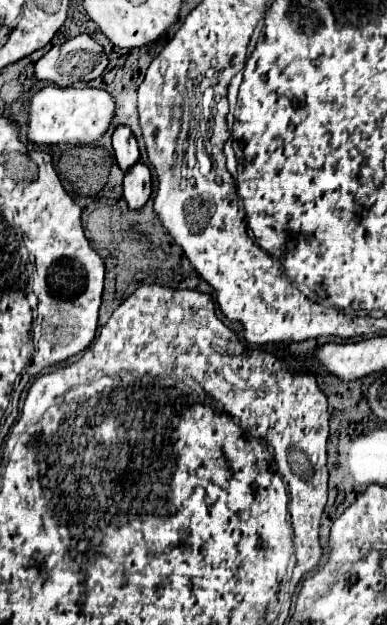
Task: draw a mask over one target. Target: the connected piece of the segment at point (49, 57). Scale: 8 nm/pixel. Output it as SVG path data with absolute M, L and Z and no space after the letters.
M77 35L61 45L53 45L35 65L35 77L41 81L51 81L59 87L67 87L67 85L75 85L79 81L93 81L97 79L105 67L109 63L109 57L105 55L103 47L93 41L89 35Z

